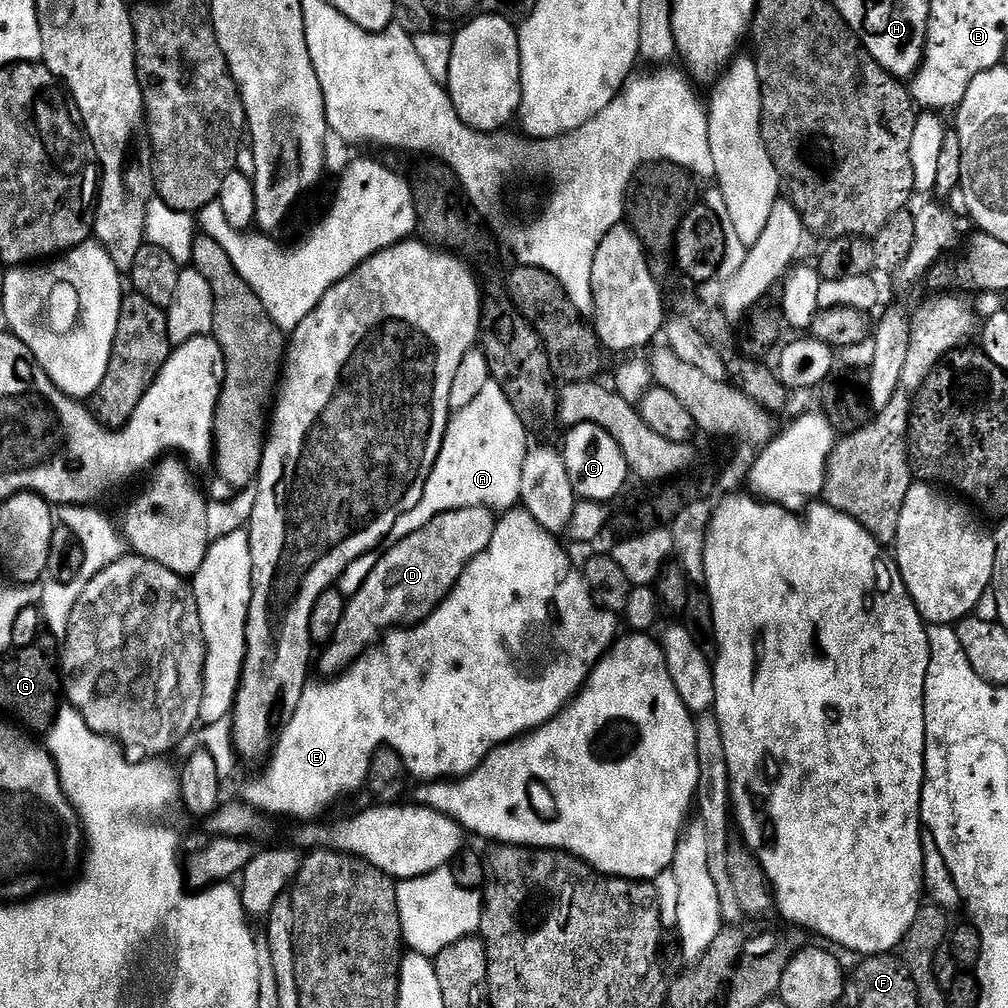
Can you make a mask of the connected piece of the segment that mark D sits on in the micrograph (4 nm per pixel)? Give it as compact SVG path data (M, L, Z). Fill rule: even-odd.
M459 508L438 514L422 530L395 541L393 548L377 559L370 578L345 603L334 638L318 656L321 677L335 678L351 668L369 648L381 643L382 634L393 626L415 626L430 615L451 594L469 562L488 549L497 519L491 508Z

